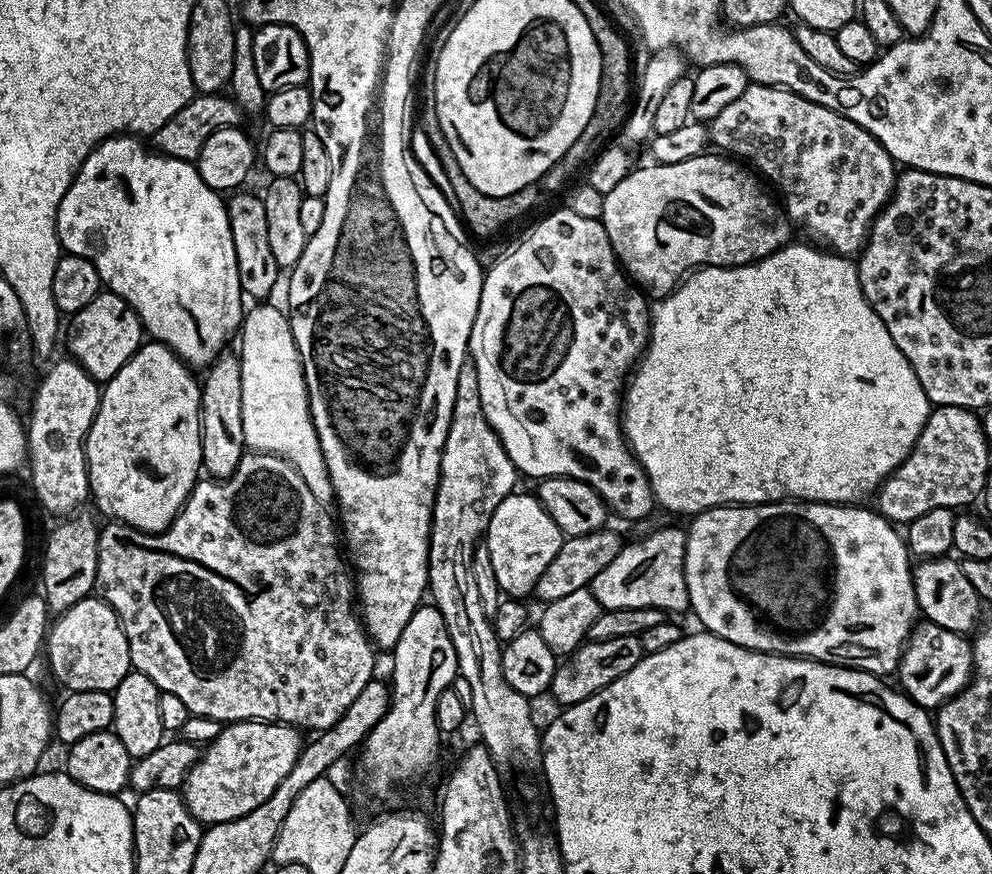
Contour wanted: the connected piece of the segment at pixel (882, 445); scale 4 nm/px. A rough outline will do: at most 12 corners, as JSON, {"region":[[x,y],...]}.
{"region":[[789,242],[651,305],[622,397],[685,518],[851,505],[926,390]]}

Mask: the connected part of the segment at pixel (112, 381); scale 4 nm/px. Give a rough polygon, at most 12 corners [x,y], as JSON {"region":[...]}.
{"region":[[141,343],[84,443],[91,503],[164,532],[202,472],[201,385]]}

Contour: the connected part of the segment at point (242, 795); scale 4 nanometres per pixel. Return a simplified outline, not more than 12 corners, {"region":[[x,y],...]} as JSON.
{"region":[[237,720],[182,785],[204,826],[262,806],[302,747],[291,724]]}

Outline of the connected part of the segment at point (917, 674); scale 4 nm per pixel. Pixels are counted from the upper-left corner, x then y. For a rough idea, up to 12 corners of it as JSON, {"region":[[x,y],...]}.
{"region":[[920,622],[900,655],[899,687],[935,710],[972,682],[961,633]]}

